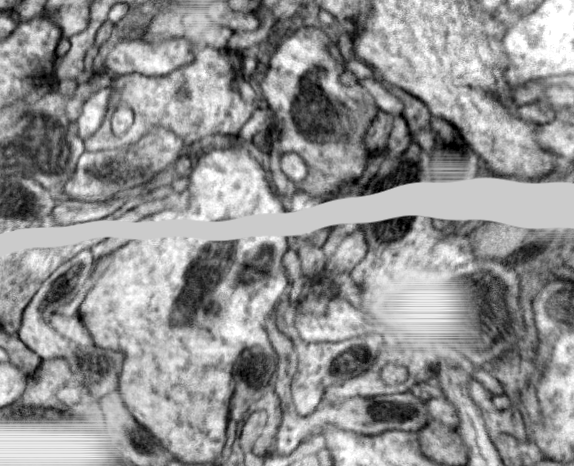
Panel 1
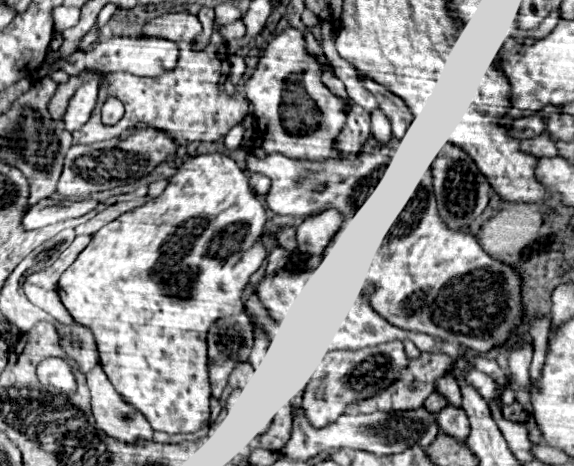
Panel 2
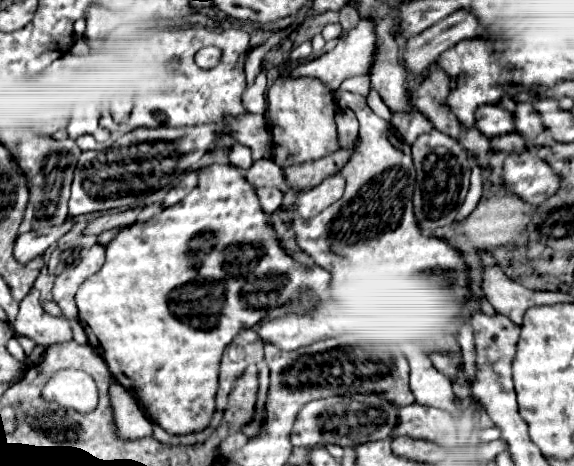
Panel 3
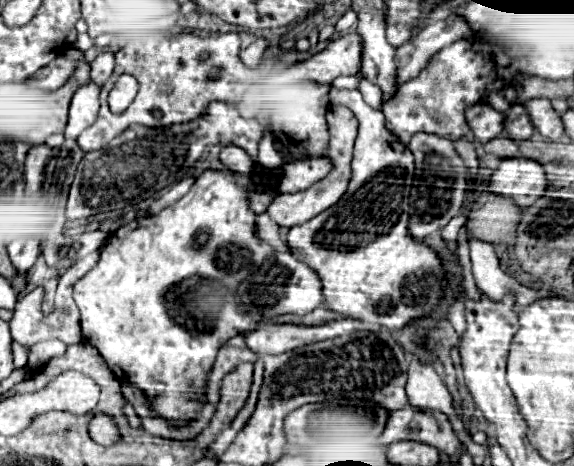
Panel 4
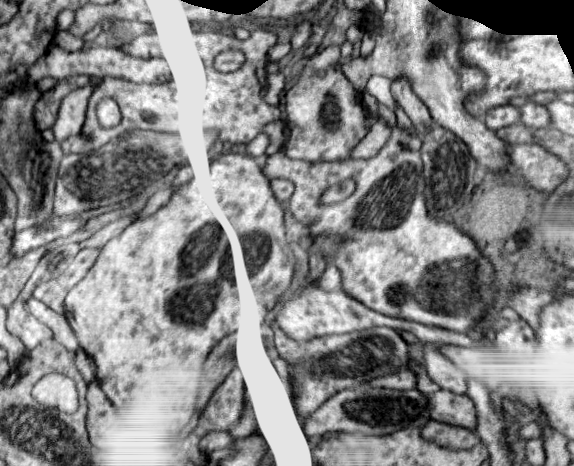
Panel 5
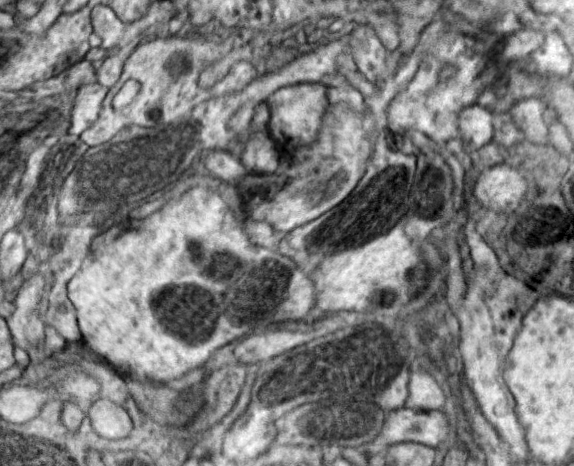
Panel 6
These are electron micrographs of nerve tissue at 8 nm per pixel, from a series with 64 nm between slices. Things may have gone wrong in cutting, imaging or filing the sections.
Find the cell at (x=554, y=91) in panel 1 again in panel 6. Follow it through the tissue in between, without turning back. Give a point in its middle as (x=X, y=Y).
(x=505, y=132)

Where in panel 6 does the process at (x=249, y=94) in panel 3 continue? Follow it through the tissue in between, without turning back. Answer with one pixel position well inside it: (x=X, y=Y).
(x=244, y=117)

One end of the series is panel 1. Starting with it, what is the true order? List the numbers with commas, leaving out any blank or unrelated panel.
1, 2, 5, 3, 4, 6

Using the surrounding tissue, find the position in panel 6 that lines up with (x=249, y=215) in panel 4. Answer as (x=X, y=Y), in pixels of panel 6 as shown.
(x=246, y=225)

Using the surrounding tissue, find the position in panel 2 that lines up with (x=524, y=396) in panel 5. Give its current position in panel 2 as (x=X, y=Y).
(x=518, y=418)

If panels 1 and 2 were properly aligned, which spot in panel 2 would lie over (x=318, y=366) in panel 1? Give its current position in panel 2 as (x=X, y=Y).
(x=337, y=376)

